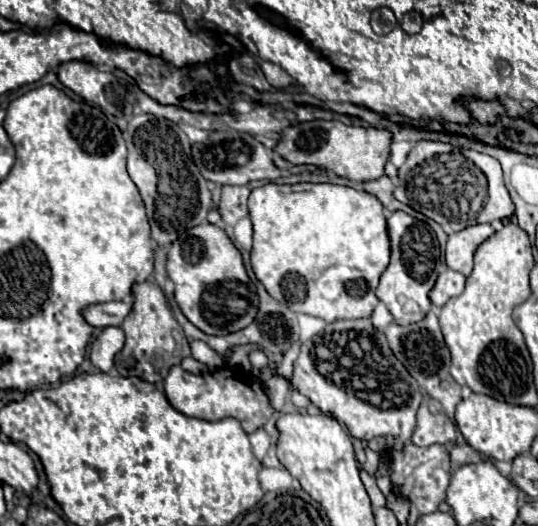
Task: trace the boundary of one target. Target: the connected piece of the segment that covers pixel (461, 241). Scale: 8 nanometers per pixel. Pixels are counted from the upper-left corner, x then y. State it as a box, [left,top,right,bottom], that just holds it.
[445,225,495,275]

